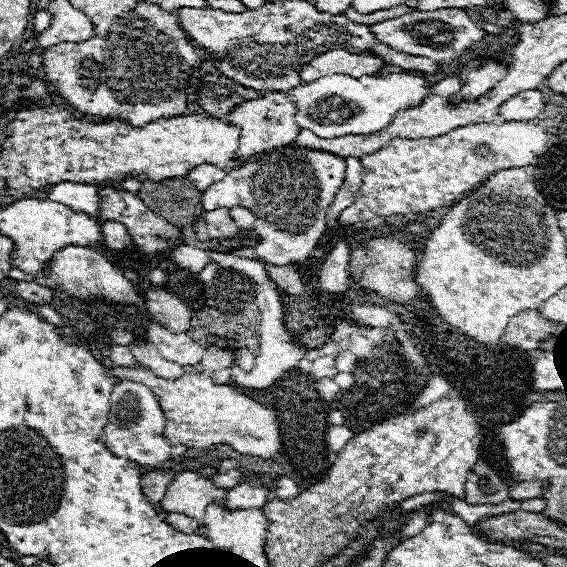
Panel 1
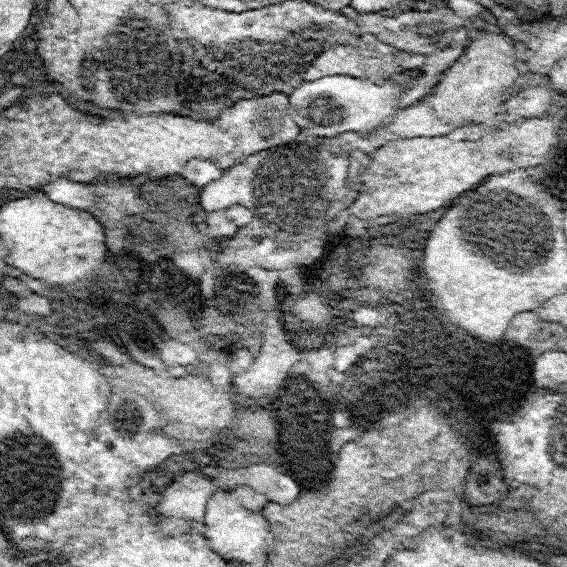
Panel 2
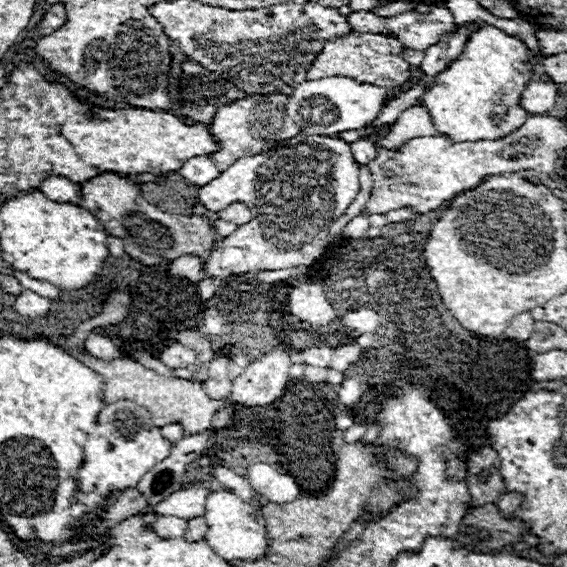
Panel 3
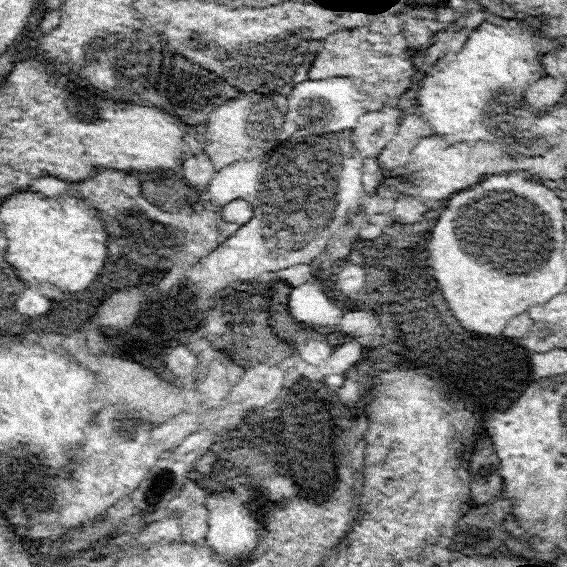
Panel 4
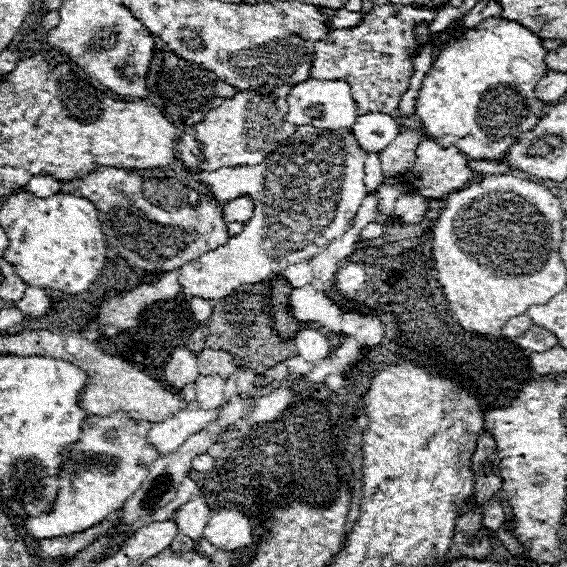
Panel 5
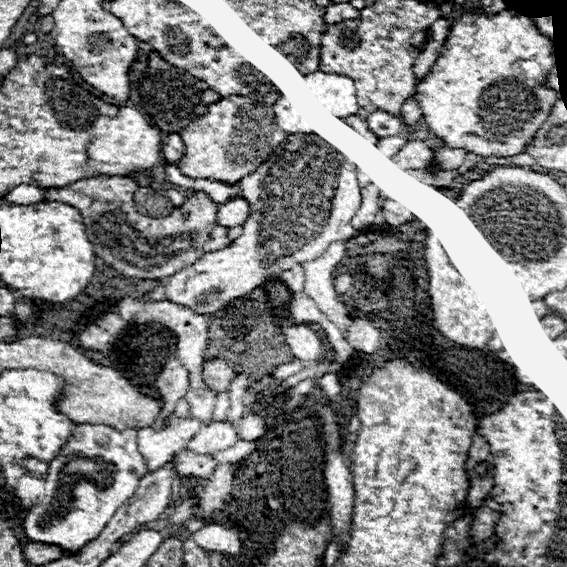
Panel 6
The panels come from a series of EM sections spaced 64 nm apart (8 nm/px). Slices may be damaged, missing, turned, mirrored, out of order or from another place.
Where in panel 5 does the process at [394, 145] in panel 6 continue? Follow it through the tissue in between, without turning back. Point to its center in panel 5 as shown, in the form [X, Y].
[374, 165]

